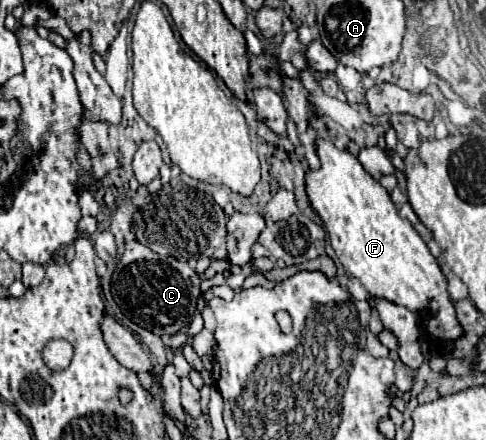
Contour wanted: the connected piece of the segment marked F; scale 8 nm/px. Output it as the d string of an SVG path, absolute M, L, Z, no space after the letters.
M317 139L317 155L321 159L321 167L309 171L305 175L307 181L307 195L311 207L319 213L325 231L329 233L331 247L335 249L337 259L345 267L347 277L357 277L371 297L381 297L395 305L403 305L415 315L419 315L421 333L427 341L433 343L437 353L445 351L445 343L453 343L463 335L463 327L457 321L455 305L447 293L447 279L441 273L437 259L431 255L427 243L419 237L413 225L407 219L401 219L389 193L361 167L357 157L349 151L341 151L333 145L333 141Z

